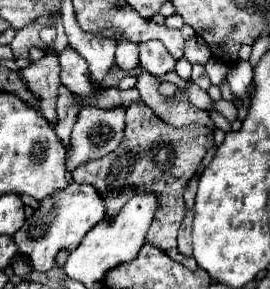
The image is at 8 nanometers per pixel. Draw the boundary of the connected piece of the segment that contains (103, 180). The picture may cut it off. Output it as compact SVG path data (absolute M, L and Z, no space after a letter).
M138 100L138 102L132 102L126 110L126 128L124 128L124 140L120 142L120 146L100 160L82 164L82 168L76 168L72 176L74 176L74 182L92 184L96 188L96 192L104 200L106 218L108 218L108 208L124 206L136 194L154 192L158 196L158 210L146 234L146 242L160 248L170 258L184 264L186 268L196 270L198 268L196 260L186 258L176 250L176 232L186 214L186 206L182 198L184 188L190 182L190 178L196 174L204 154L212 146L214 146L214 138L208 138L206 126L190 124L184 128L174 128L158 120L152 114L152 110L142 100Z

